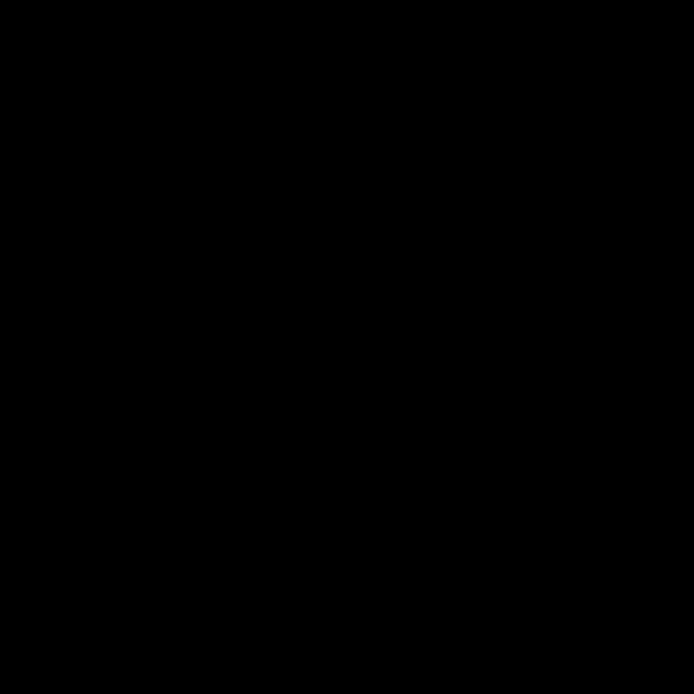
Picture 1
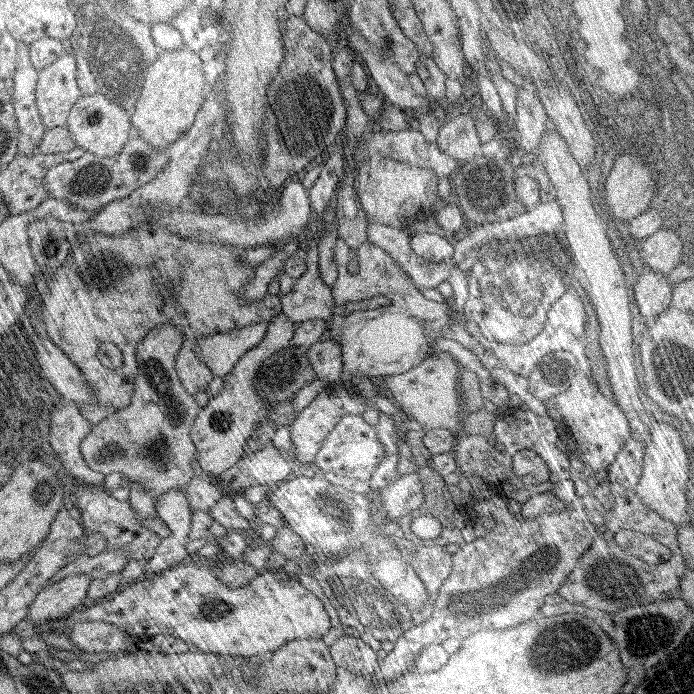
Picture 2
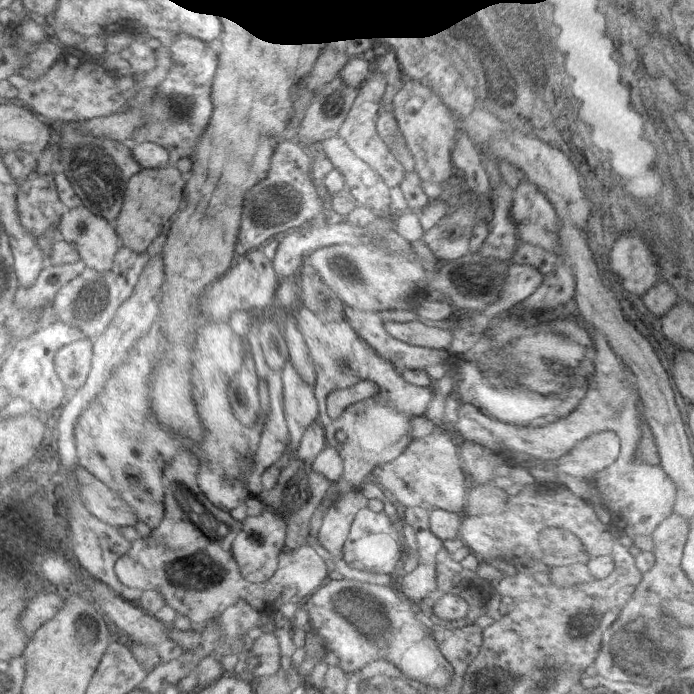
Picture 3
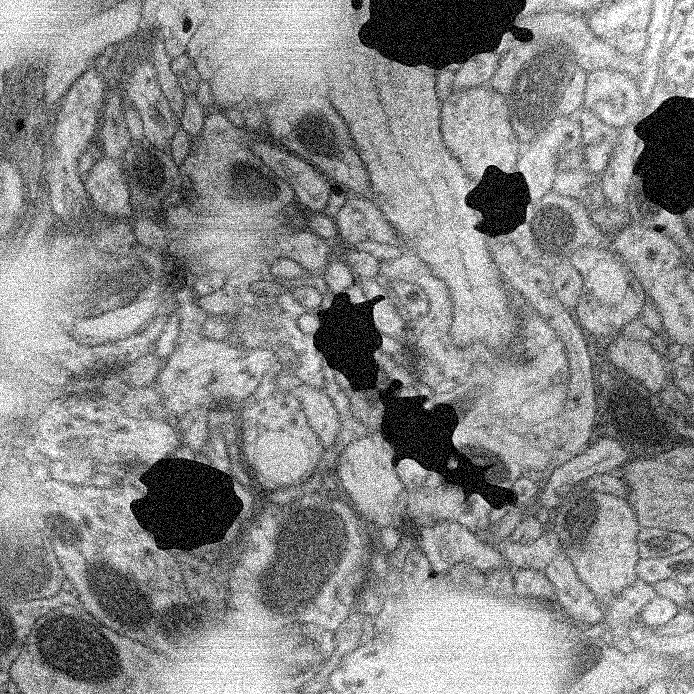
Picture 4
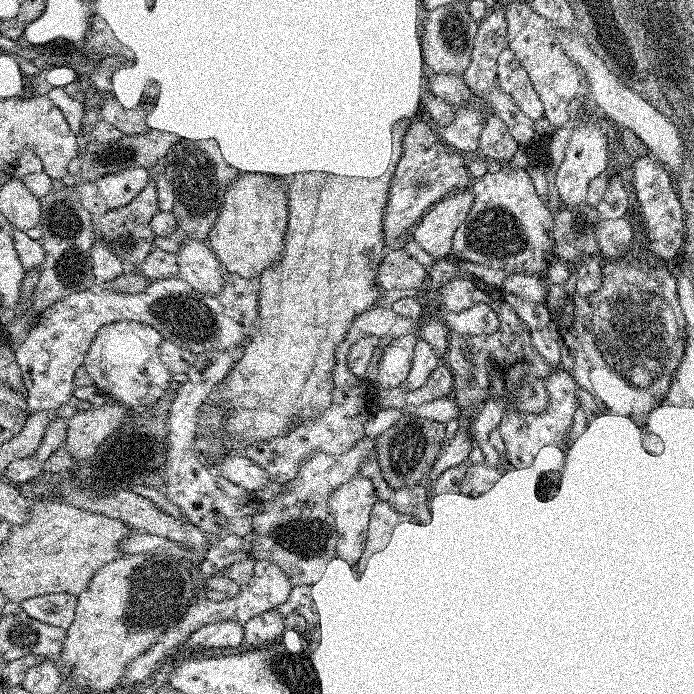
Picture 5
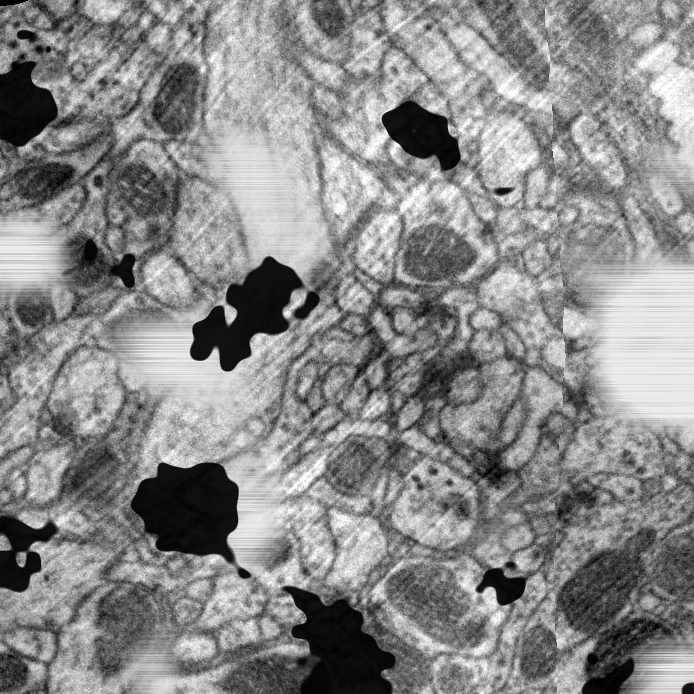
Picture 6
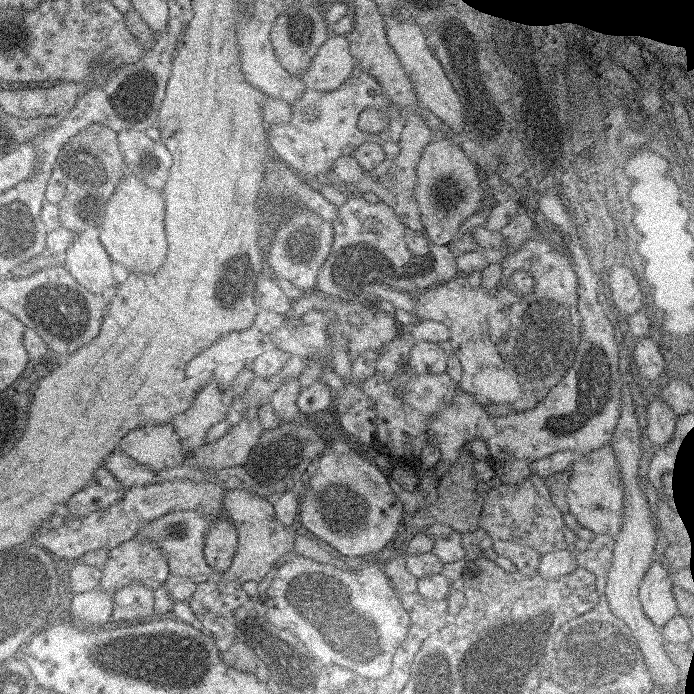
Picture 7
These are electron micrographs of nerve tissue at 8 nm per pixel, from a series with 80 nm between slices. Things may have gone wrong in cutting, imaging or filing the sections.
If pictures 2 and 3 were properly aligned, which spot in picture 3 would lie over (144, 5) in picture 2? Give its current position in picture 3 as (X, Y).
(121, 124)

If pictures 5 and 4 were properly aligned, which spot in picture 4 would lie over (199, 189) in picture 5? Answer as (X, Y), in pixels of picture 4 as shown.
(528, 100)

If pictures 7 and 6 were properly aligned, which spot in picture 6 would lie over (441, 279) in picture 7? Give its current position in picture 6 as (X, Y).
(488, 267)

